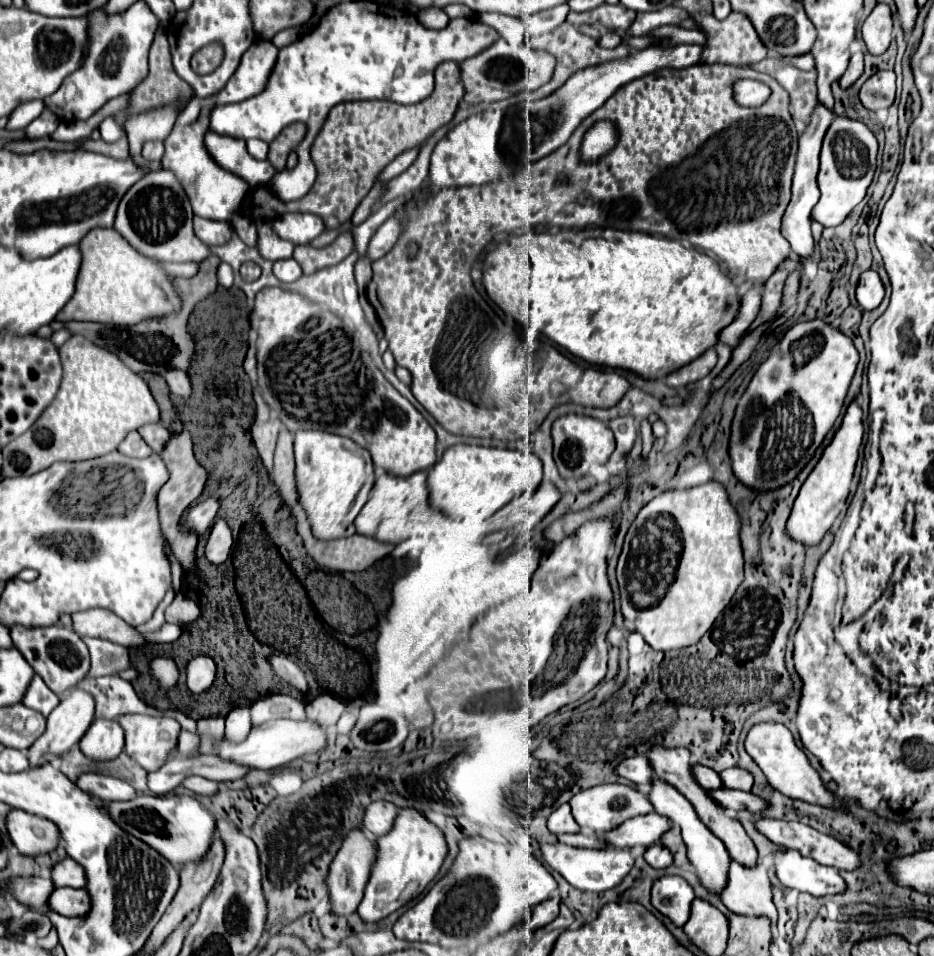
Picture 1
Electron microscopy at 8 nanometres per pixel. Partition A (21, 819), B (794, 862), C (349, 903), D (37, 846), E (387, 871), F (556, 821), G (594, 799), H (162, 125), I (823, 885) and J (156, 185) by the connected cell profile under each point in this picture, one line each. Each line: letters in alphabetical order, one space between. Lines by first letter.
A D
B I
C
E
F
G
H
J

